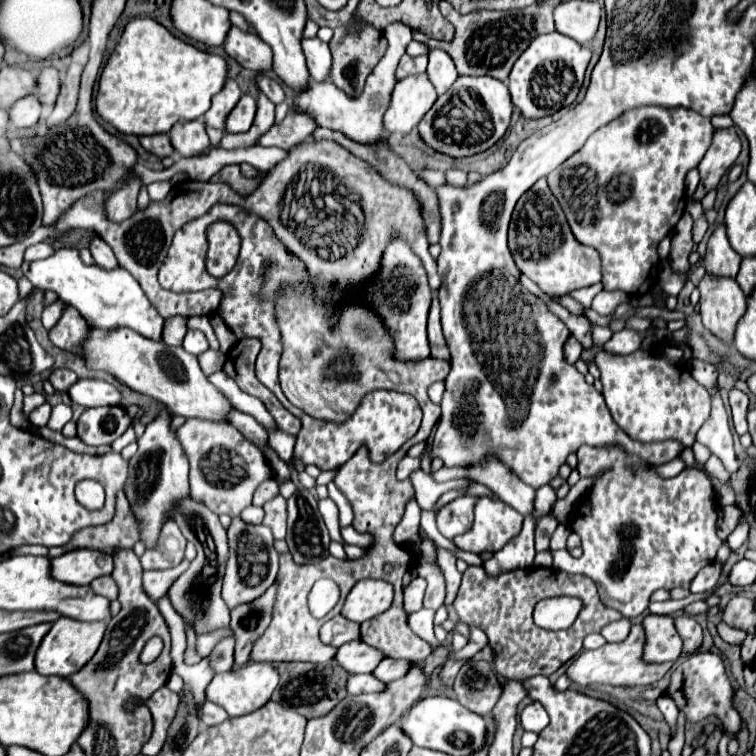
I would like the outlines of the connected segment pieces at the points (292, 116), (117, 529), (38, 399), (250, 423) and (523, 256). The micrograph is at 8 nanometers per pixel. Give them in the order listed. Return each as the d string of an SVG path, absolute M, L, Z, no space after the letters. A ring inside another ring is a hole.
M291 106L287 118L279 124L273 126L267 136L263 136L263 140L259 140L261 146L279 146L285 150L295 148L297 144L305 142L319 126L315 124L315 120L307 114L307 112L295 112L297 108Z
M120 491L116 495L115 516L111 522L101 524L101 526L89 526L79 532L65 544L49 550L49 556L55 558L63 552L75 550L75 548L95 548L101 552L111 550L113 546L123 546L131 548L137 542L137 532L135 532L135 520L131 520L131 510L127 504L125 493Z
M35 392L35 394L29 396L24 396L23 413L28 418L32 410L41 406L41 404L45 404L45 402L47 402L47 400L45 400L45 394L39 394L39 392Z
M229 410L225 414L225 420L229 424L233 424L235 428L239 428L243 432L243 436L247 436L251 442L255 442L259 448L263 448L267 444L267 430L249 414L243 414L239 410Z
M545 178L537 180L531 186L531 192L525 192L525 196L519 198L509 224L509 250L517 268L551 298L601 282L599 252L575 240Z

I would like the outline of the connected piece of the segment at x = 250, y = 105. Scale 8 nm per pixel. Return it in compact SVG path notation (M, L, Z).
M243 94L239 104L235 106L235 112L227 118L227 132L247 132L255 120L257 112L257 100L249 94Z

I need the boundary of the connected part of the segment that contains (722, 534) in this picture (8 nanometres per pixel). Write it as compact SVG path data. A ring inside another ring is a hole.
M727 506L719 510L719 524L717 524L717 534L719 538L727 538L731 534L731 530L737 526L739 520L739 510L735 506Z

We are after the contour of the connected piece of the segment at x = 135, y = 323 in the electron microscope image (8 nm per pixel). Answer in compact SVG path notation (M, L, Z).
M61 248L55 251L51 258L45 260L33 260L33 262L25 260L21 270L35 288L53 290L65 304L77 308L89 324L107 330L117 326L127 326L151 340L161 340L163 318L155 312L151 302L143 294L141 286L127 270L123 268L105 270L101 266L97 268L97 264L85 266L79 258L79 251L75 248Z

